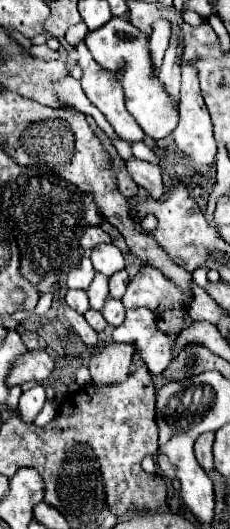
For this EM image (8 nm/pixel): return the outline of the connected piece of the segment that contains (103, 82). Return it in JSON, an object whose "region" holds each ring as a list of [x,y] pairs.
{"region":[[[83,41],[77,45],[77,53],[79,53],[79,65],[83,69],[81,85],[89,101],[107,117],[107,121],[113,125],[115,133],[121,139],[129,143],[143,141],[145,133],[141,131],[139,123],[133,119],[133,115],[129,115],[123,99],[123,87],[117,81],[117,77],[113,73],[107,73],[93,59],[93,55],[89,53]]]}

